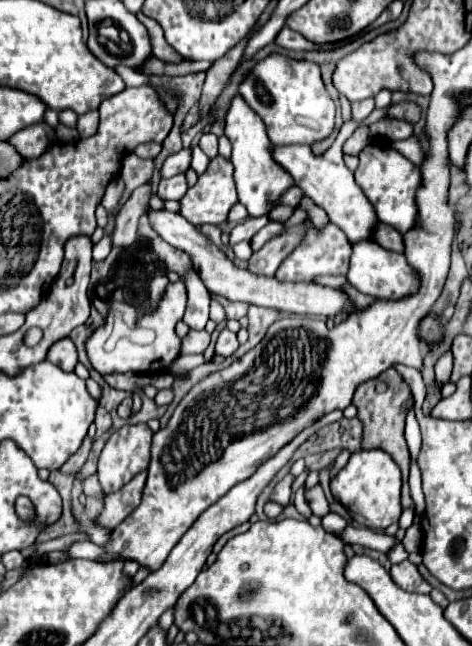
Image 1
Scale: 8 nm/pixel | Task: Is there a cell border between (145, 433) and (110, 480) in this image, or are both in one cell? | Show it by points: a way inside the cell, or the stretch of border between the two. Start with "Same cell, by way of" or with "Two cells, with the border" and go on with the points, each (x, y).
Same cell, by way of (142, 434)

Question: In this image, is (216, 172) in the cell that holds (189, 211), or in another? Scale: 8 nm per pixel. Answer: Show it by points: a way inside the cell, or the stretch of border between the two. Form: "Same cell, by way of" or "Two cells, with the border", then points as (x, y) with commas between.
Same cell, by way of (192, 211), (214, 189)

